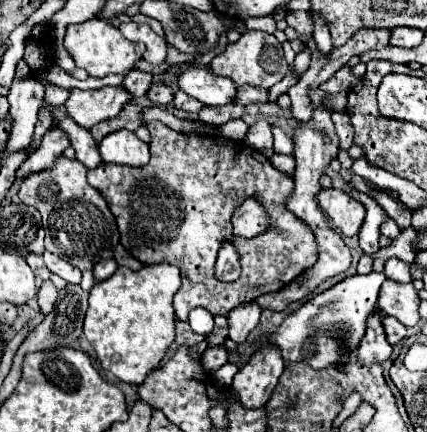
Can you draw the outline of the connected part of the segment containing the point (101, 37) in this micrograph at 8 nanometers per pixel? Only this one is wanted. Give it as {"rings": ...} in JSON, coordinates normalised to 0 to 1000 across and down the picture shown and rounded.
{"rings":[[[232,37],[190,56],[157,60],[152,111],[171,130],[176,148],[185,157],[199,157],[222,181],[241,181],[251,171],[297,171],[316,153],[316,144],[330,139],[330,125],[321,125],[321,102],[288,88],[288,79],[260,51]]]}

